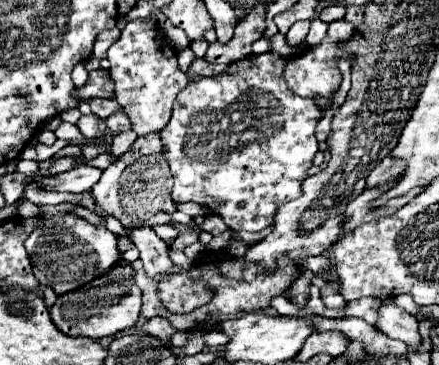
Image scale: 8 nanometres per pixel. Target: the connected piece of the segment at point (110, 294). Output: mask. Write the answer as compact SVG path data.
M122 263L116 265L112 271L108 271L106 275L94 279L92 283L60 295L56 303L50 307L50 317L64 335L102 339L132 327L140 317L140 305L142 305L142 293L134 283L132 267Z

